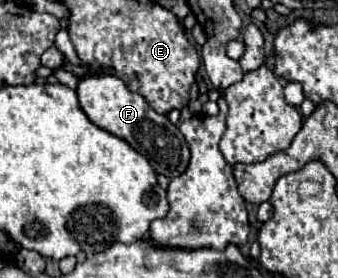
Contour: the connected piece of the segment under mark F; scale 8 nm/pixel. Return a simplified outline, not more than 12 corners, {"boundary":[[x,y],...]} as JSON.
{"boundary":[[118,76],[78,78],[96,126],[124,138],[158,174],[186,170],[178,126]]}

